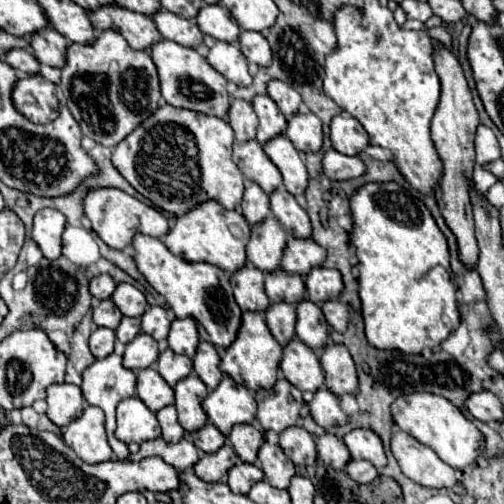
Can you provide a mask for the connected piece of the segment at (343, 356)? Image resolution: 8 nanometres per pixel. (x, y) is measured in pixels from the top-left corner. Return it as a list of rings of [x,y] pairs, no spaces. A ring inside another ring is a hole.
[[[329,344],[321,354],[321,366],[325,370],[325,386],[333,394],[357,394],[359,382],[355,362],[343,344]]]

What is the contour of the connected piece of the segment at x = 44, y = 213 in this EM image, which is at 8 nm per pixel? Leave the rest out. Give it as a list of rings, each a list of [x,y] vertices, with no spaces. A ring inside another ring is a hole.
[[[43,208],[35,214],[33,222],[33,240],[39,244],[41,252],[49,260],[61,256],[61,234],[65,230],[65,216],[59,210]]]

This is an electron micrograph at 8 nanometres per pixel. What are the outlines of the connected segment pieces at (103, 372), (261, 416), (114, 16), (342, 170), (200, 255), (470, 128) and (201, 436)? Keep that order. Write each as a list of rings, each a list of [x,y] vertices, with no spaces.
[[[115,352],[109,354],[107,358],[95,360],[95,362],[83,372],[83,384],[81,384],[81,390],[83,390],[83,396],[85,396],[85,400],[87,400],[89,404],[99,406],[99,408],[105,412],[105,416],[107,416],[107,438],[109,445],[117,458],[119,460],[124,460],[130,455],[130,452],[128,446],[117,440],[114,436],[115,406],[117,406],[121,400],[135,396],[135,380],[137,380],[137,376],[135,376],[133,370],[125,368],[121,362],[123,362],[123,356],[121,356],[121,354],[117,356]]]
[[[285,378],[271,390],[259,390],[255,400],[259,406],[257,420],[261,422],[263,430],[281,434],[285,428],[295,426],[299,422],[299,398],[303,398],[301,392]]]
[[[103,6],[99,8],[99,12],[89,12],[89,18],[95,30],[113,28],[135,50],[151,50],[151,46],[161,40],[153,18],[139,12],[131,12],[121,6]]]
[[[337,150],[325,152],[323,172],[331,180],[339,180],[341,182],[341,180],[359,178],[359,176],[365,174],[365,170],[367,170],[365,164],[357,156],[345,156],[345,154],[339,154]]]
[[[209,200],[207,204],[199,204],[199,208],[193,208],[191,212],[177,216],[173,220],[173,228],[163,238],[163,242],[173,254],[189,262],[207,262],[225,272],[235,272],[247,264],[245,246],[249,242],[249,236],[251,228],[241,212],[225,210],[221,204]]]
[[[431,40],[433,42],[433,62],[435,62],[435,72],[441,80],[441,100],[439,106],[435,110],[433,122],[431,122],[431,138],[435,144],[435,150],[443,162],[443,174],[441,174],[441,214],[445,218],[445,222],[449,224],[449,228],[453,230],[453,234],[457,236],[459,242],[459,256],[465,262],[467,268],[473,268],[477,262],[477,240],[475,240],[475,222],[473,222],[473,208],[471,208],[471,200],[469,200],[469,178],[473,172],[473,164],[475,164],[475,148],[473,148],[473,140],[475,140],[475,132],[479,126],[479,116],[475,110],[475,104],[471,100],[471,92],[469,86],[465,82],[463,70],[459,60],[455,58],[455,54],[451,50],[445,48],[443,42],[439,40]]]
[[[207,422],[199,432],[193,432],[189,438],[203,452],[217,452],[227,442],[227,438],[211,422]]]

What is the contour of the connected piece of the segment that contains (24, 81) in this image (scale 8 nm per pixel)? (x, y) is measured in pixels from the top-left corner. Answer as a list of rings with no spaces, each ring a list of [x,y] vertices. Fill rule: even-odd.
[[[43,76],[21,78],[15,86],[13,100],[19,112],[23,112],[35,124],[53,122],[59,114],[59,98],[55,86]]]

